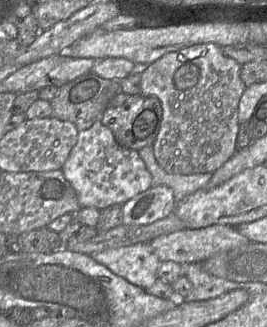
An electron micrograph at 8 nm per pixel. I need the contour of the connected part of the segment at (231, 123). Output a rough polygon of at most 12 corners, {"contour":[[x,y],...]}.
{"contour":[[215,43],[141,73],[162,104],[153,143],[171,174],[236,152],[241,65]]}

